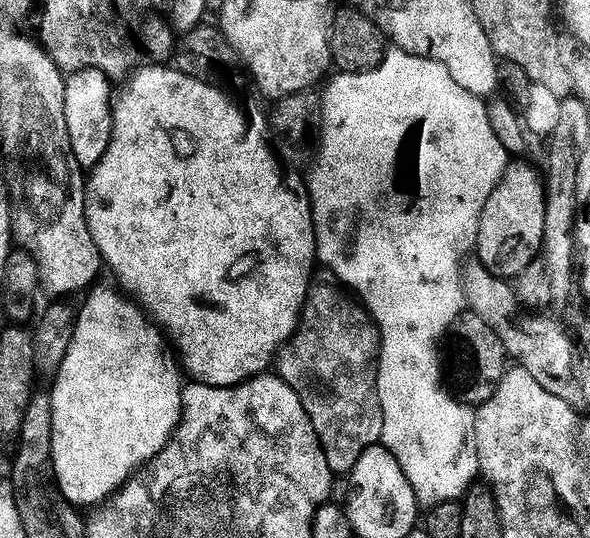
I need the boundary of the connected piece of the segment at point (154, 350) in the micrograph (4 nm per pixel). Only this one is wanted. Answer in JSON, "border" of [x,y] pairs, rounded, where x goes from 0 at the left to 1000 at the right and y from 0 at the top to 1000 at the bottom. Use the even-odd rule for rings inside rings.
{"border":[[[158,532],[154,541],[141,550],[141,556],[144,554],[142,567],[137,571],[136,580],[131,576],[125,586],[122,632],[112,649],[112,664],[105,671],[105,678],[95,688],[95,695],[86,706],[86,712],[90,710],[88,719],[85,717],[88,749],[85,883],[86,888],[88,883],[95,888],[95,905],[102,911],[103,920],[100,926],[107,933],[120,935],[129,946],[141,946],[139,942],[149,941],[149,944],[154,944],[158,939],[175,935],[232,872],[242,870],[253,853],[261,851],[278,833],[281,820],[298,794],[298,784],[305,779],[305,723],[308,717],[305,697],[308,699],[308,690],[302,680],[300,669],[293,665],[286,647],[281,643],[280,625],[275,621],[271,610],[254,597],[253,587],[222,554],[212,552],[195,532],[190,532],[192,535],[169,532]]]}

